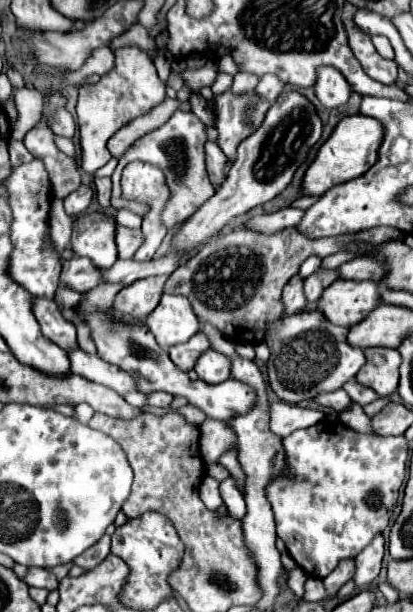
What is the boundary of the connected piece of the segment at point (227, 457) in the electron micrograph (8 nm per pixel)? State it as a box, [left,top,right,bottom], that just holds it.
[219,450,245,495]

